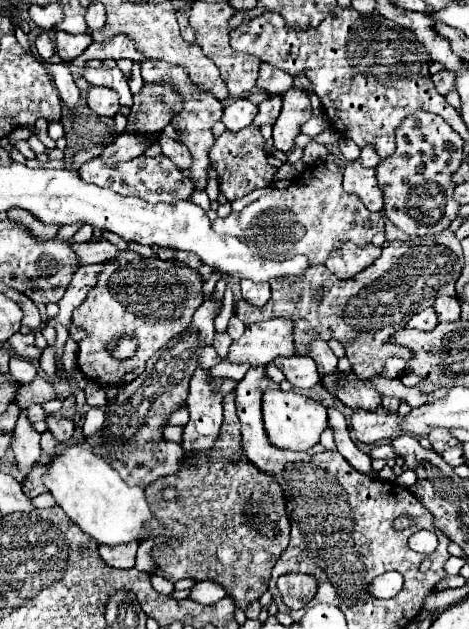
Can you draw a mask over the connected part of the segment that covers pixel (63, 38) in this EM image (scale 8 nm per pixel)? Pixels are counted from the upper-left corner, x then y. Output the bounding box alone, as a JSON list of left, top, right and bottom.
[55,31,93,61]

